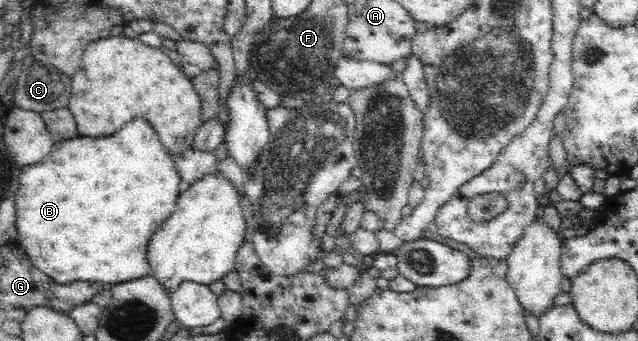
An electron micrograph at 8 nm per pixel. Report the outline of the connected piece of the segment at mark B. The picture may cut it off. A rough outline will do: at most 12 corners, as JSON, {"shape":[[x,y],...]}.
{"shape":[[151,124],[20,168],[16,244],[58,285],[150,274],[180,194]]}

